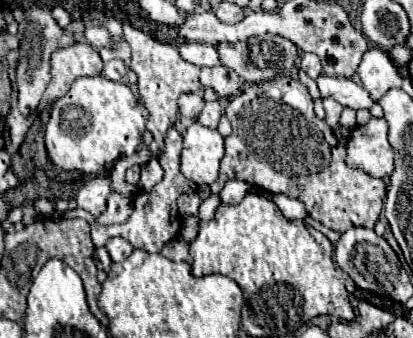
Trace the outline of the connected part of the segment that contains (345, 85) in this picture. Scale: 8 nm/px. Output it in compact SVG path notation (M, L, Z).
M320 75L316 79L322 97L332 97L338 103L342 103L344 107L350 107L354 111L358 109L372 109L374 107L374 99L370 97L370 93L354 83L352 79L346 77L328 77L328 75Z

